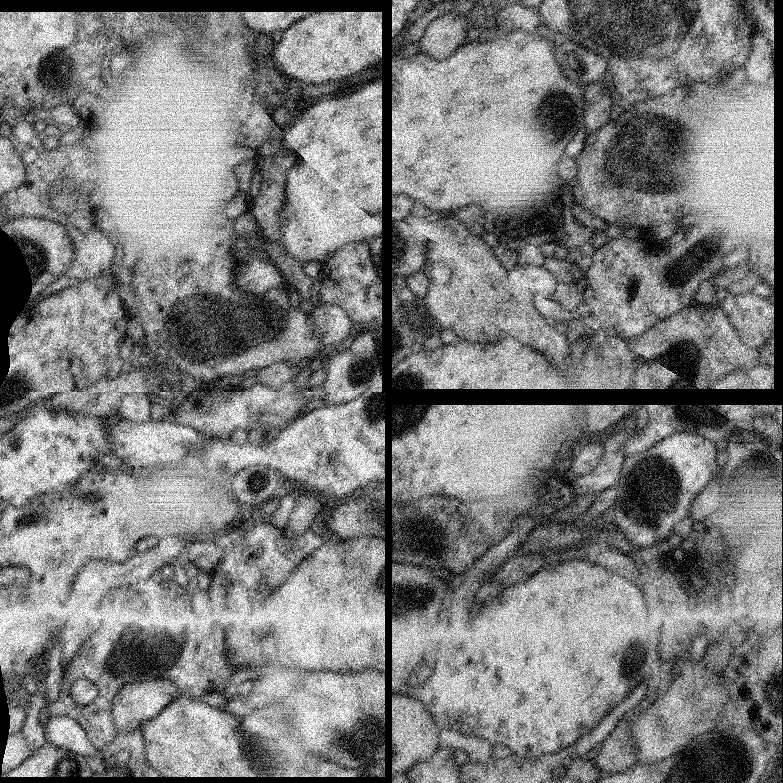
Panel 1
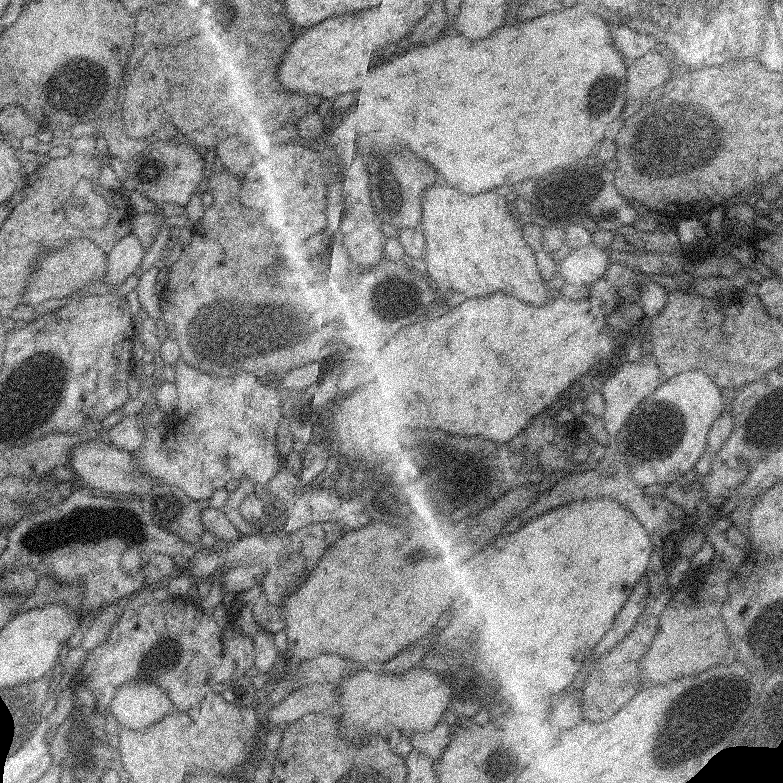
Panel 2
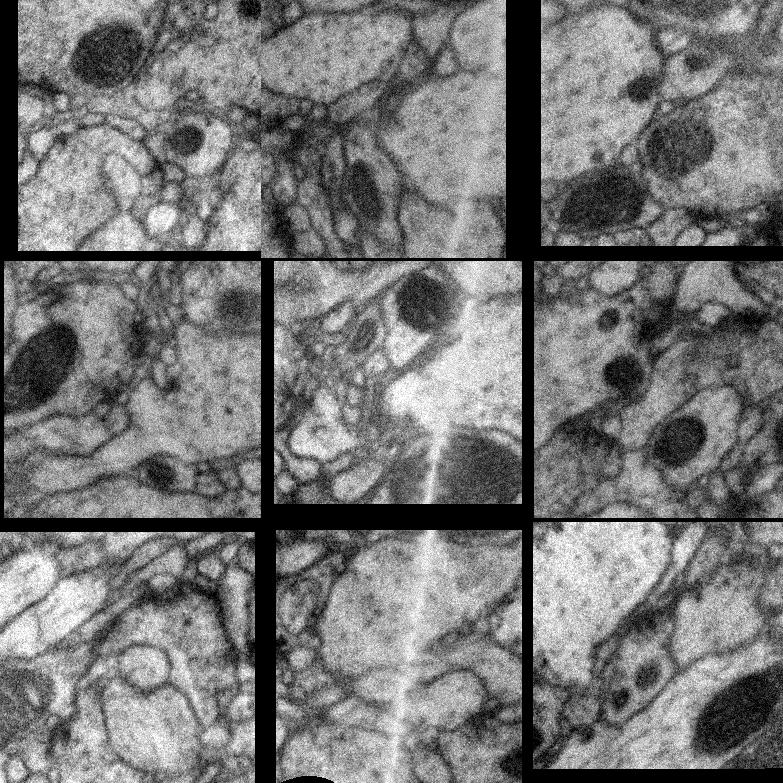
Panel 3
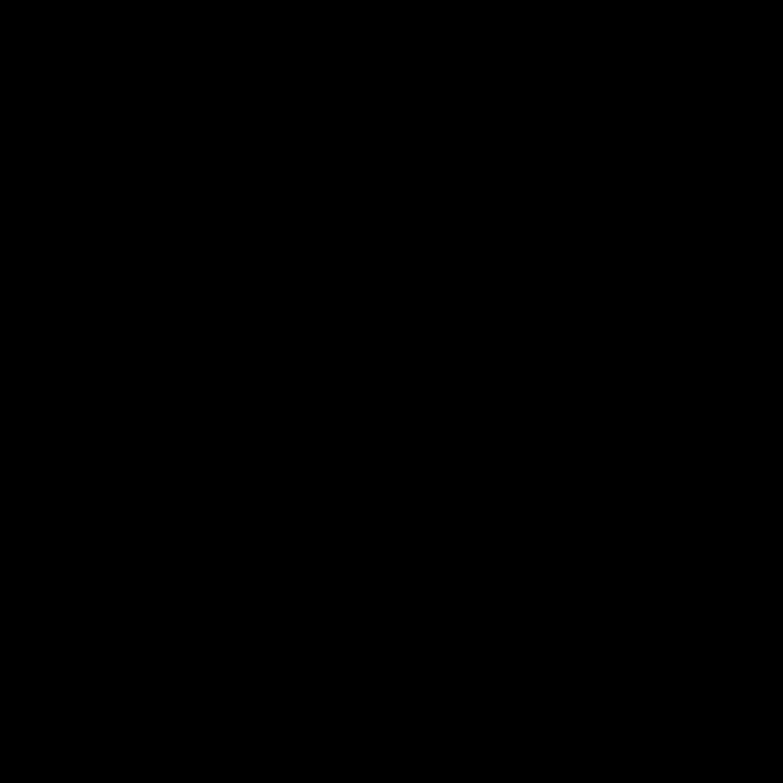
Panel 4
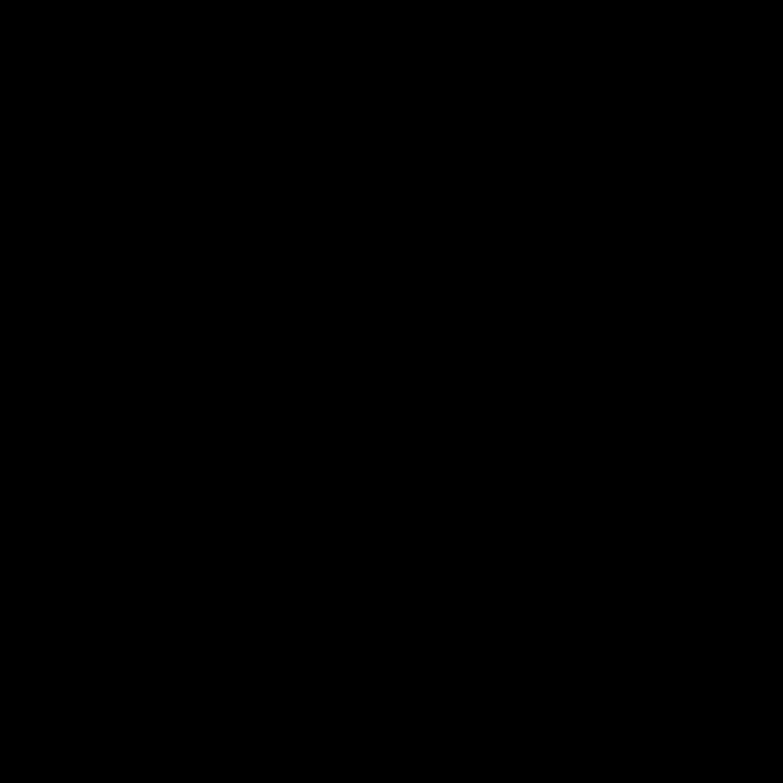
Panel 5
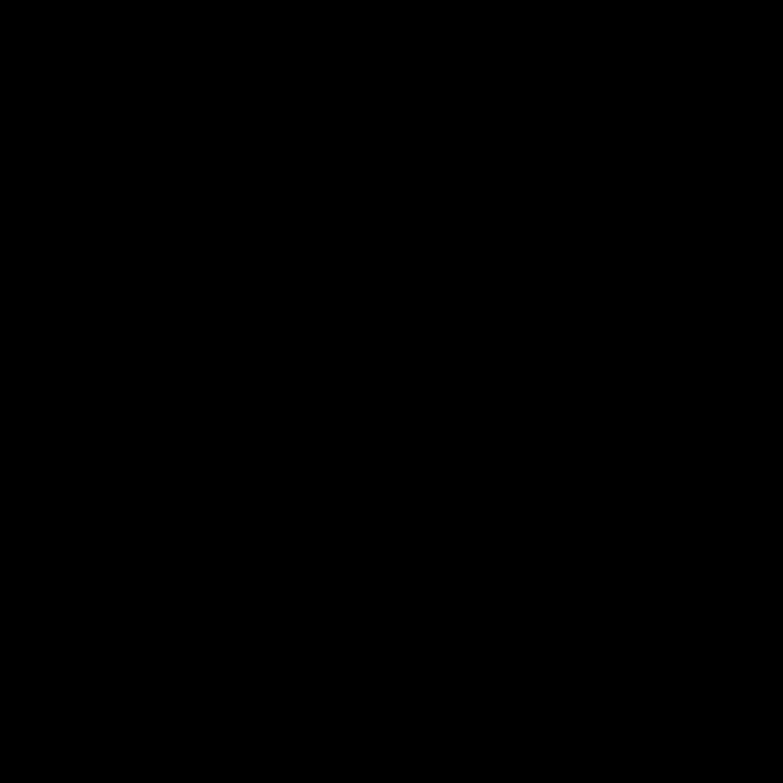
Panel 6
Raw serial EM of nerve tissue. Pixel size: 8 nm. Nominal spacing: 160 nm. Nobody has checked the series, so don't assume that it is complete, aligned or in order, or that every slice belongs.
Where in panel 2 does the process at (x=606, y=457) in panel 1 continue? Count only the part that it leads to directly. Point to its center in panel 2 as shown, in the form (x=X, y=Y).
(x=634, y=382)

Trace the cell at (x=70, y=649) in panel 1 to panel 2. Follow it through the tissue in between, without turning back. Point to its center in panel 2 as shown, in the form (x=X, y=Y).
(x=102, y=628)

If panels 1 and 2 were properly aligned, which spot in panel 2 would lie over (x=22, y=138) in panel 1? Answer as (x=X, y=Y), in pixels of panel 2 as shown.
(x=27, y=146)

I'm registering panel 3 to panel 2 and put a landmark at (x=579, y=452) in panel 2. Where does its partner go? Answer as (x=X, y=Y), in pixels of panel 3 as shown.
(x=592, y=470)

